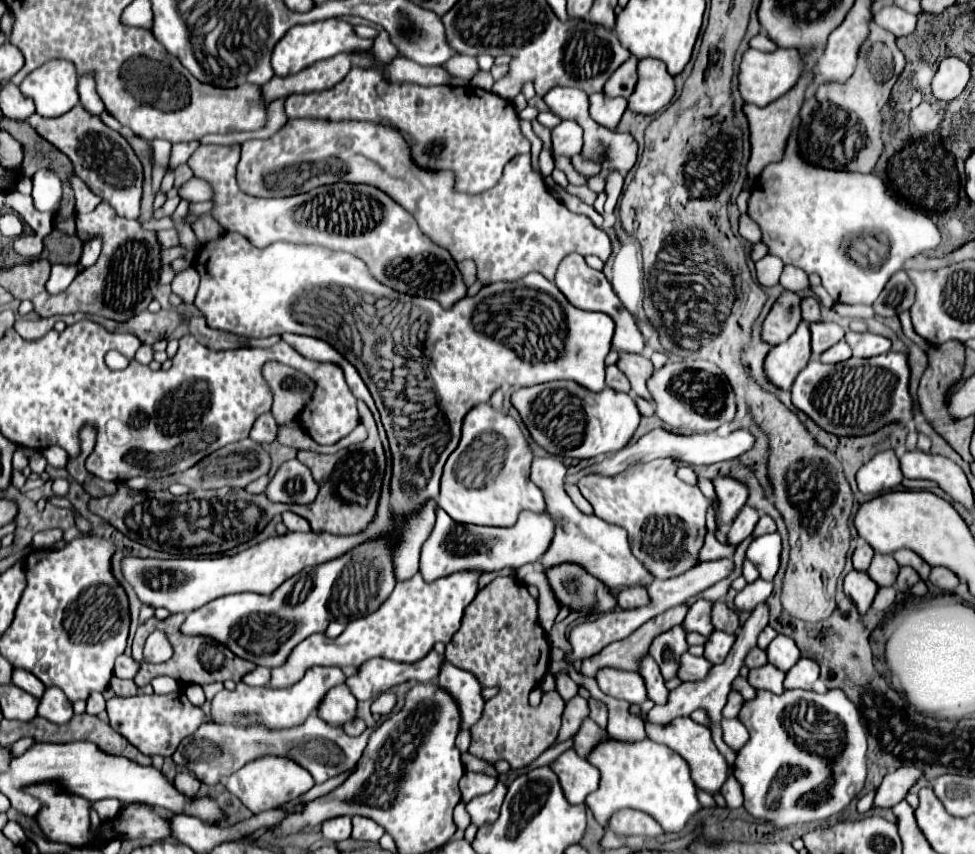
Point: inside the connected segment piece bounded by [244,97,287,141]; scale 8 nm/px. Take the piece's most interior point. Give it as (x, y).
(276, 117)

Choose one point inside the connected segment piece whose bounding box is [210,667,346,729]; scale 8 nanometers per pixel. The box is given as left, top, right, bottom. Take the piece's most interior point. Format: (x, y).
(277, 708)

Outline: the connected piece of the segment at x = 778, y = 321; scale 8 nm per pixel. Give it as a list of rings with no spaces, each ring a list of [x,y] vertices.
[[[784,291],[778,297],[778,301],[772,305],[772,309],[764,321],[762,337],[764,337],[764,341],[768,341],[772,345],[784,343],[796,331],[800,321],[802,321],[800,295],[796,295],[792,291]]]

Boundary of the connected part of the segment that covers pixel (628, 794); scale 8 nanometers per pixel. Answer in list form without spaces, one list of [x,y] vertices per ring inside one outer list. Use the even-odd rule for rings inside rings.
[[[610,737],[602,739],[586,759],[600,771],[598,789],[586,797],[586,805],[592,809],[600,825],[606,825],[606,819],[614,811],[630,807],[652,815],[664,831],[678,833],[700,809],[696,799],[696,785],[690,779],[686,761],[682,761],[680,755],[666,745],[658,745],[650,739],[628,743]]]

